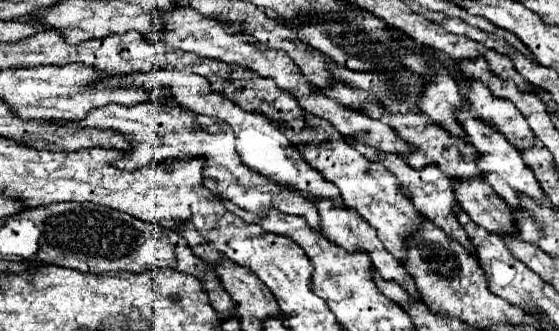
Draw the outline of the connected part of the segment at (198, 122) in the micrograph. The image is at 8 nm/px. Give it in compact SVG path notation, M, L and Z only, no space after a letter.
M110 104L108 108L96 108L96 112L90 112L82 122L66 122L72 126L90 126L90 128L112 128L122 132L136 148L140 146L151 147L154 150L152 162L156 160L174 160L184 158L184 152L190 152L192 156L204 156L206 158L206 170L204 170L204 184L208 184L208 190L216 196L224 196L224 200L234 202L236 206L250 210L258 216L266 216L268 210L280 210L290 212L296 216L302 216L314 232L320 230L320 214L316 210L316 204L310 198L304 198L298 190L292 190L290 186L276 184L268 180L266 176L260 176L254 170L248 170L240 162L240 156L236 154L234 146L234 132L228 124L220 124L220 120L212 116L200 116L186 112L178 106L164 106L164 104L136 104L136 108L120 108L118 104Z

